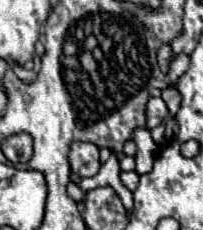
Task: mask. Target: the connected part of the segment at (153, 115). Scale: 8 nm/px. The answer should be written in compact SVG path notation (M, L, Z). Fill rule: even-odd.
M152 97L146 105L146 127L154 129L156 125L160 125L164 121L164 117L168 115L168 107L160 97Z

